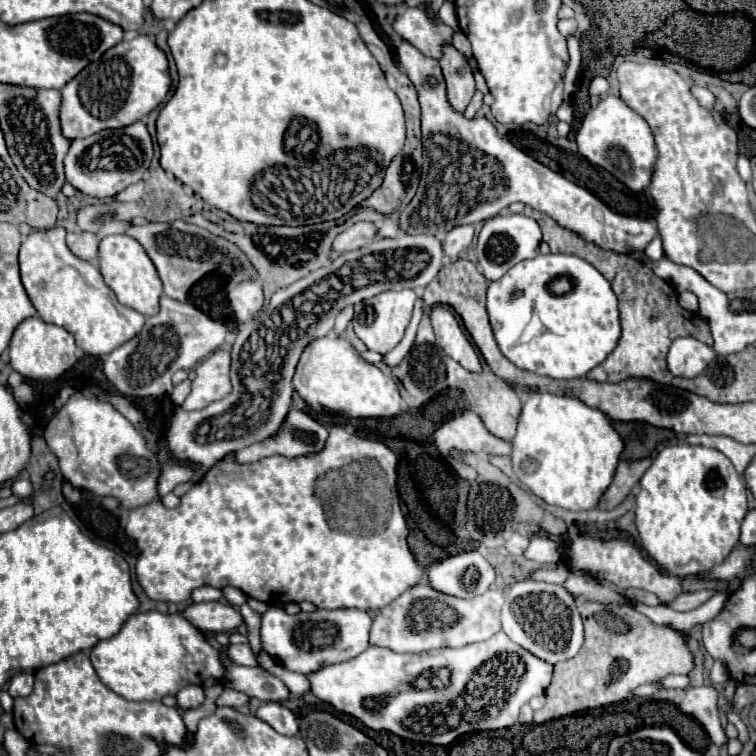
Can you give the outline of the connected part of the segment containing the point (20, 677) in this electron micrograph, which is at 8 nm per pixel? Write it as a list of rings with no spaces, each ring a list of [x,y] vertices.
[[[18,673],[12,677],[8,693],[12,697],[26,697],[34,689],[34,675],[32,673]]]

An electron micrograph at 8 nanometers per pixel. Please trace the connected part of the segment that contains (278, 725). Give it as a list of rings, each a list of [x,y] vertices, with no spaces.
[[[264,703],[264,705],[260,705],[258,711],[256,711],[256,717],[266,721],[280,735],[286,735],[286,737],[298,735],[298,719],[282,703]]]

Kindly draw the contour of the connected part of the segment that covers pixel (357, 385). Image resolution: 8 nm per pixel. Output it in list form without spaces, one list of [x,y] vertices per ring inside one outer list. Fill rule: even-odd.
[[[322,337],[304,349],[296,367],[294,389],[310,407],[320,405],[348,419],[394,417],[402,411],[394,379],[384,375],[376,365],[366,363],[342,337]]]

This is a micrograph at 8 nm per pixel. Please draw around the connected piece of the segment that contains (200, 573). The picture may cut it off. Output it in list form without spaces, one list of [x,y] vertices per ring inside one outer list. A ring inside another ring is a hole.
[[[334,425],[330,429],[330,435],[326,439],[326,447],[320,453],[314,455],[298,455],[294,459],[284,455],[272,455],[266,459],[260,459],[256,463],[238,465],[230,459],[232,455],[226,455],[222,461],[218,461],[204,479],[194,485],[186,495],[182,495],[182,503],[176,509],[168,509],[162,503],[154,503],[146,507],[138,507],[130,511],[130,519],[126,525],[126,535],[136,541],[136,547],[140,549],[140,557],[136,561],[136,581],[144,589],[144,593],[154,601],[170,601],[170,603],[182,603],[188,601],[192,591],[204,585],[222,589],[222,587],[236,587],[244,591],[248,597],[260,599],[268,605],[280,603],[286,605],[290,601],[310,601],[316,607],[322,609],[340,609],[340,607],[356,607],[362,611],[368,609],[382,609],[390,601],[394,601],[398,595],[402,595],[406,589],[418,583],[422,577],[422,567],[414,561],[410,549],[408,549],[408,526],[406,517],[401,511],[401,500],[397,489],[397,466],[399,459],[384,443],[360,439],[358,435],[350,435],[344,431],[344,427]]]

